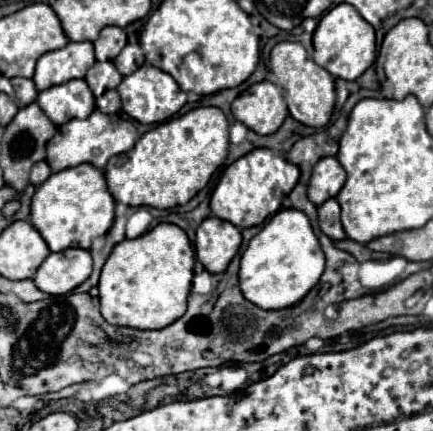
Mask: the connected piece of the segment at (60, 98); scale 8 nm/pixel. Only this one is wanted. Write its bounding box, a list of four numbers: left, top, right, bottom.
[37,79,95,127]

